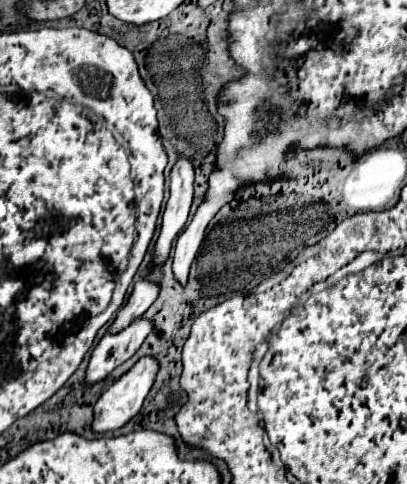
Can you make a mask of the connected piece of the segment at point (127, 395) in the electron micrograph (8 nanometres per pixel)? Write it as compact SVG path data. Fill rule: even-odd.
M142 357L126 375L122 375L114 385L108 387L108 391L96 401L94 405L94 421L92 421L92 431L96 433L108 433L116 431L122 425L126 425L142 407L144 397L148 395L154 379L158 373L158 361L152 357Z

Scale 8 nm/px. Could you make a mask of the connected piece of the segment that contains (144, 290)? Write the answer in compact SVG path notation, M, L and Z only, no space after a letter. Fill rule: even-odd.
M140 279L134 285L134 291L132 291L128 303L124 305L124 309L120 309L120 313L116 315L114 323L110 325L108 333L120 333L128 325L132 325L136 319L140 319L146 313L146 309L154 303L154 299L158 297L158 289L160 289L158 285Z

